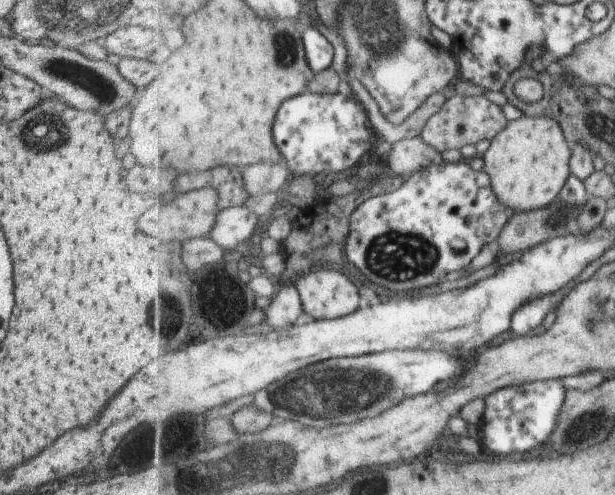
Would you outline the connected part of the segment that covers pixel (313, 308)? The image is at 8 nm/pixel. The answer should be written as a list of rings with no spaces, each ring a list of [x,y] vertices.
[[[315,267],[309,273],[306,273],[305,276],[302,276],[301,280],[298,280],[296,287],[301,293],[305,312],[313,316],[315,320],[344,317],[345,315],[352,314],[359,309],[359,302],[364,302],[363,300],[359,300],[359,290],[357,290],[358,286],[355,286],[355,282],[351,282],[351,278],[347,278],[347,274],[345,274],[345,271],[343,270]]]

